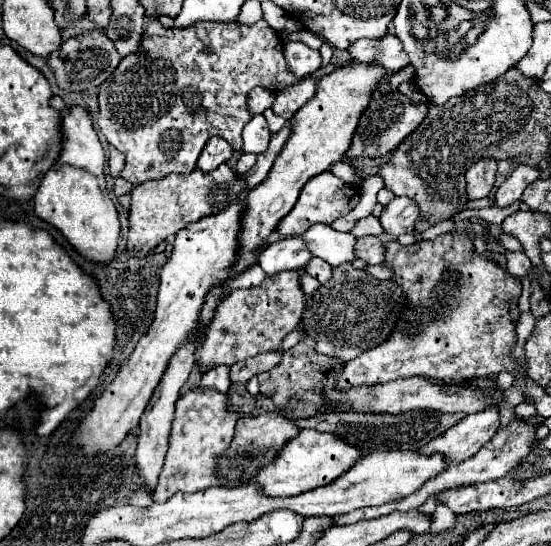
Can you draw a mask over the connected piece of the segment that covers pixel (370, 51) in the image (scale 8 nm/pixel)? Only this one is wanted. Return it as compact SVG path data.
M387 33L379 41L359 39L347 51L353 61L379 61L389 71L399 71L409 65L409 55L403 51L401 41L393 33Z

